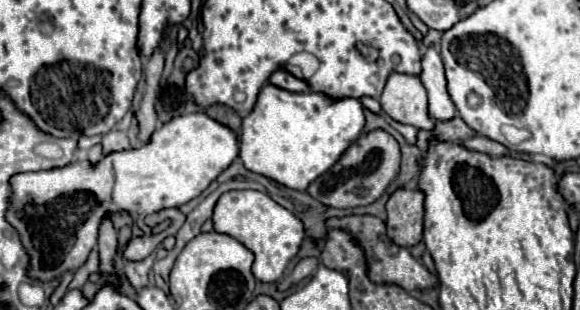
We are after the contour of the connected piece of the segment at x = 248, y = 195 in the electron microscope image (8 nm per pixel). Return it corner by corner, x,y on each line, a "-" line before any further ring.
259,190
225,192
215,204
211,220
215,232
223,232
237,238
243,246
247,246
255,254
253,274
261,282
277,282
305,238
303,222
293,212
279,206

